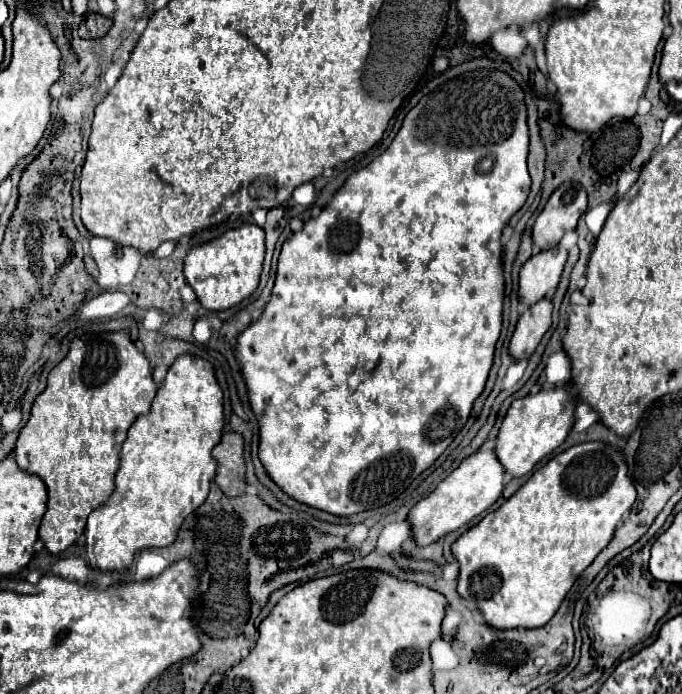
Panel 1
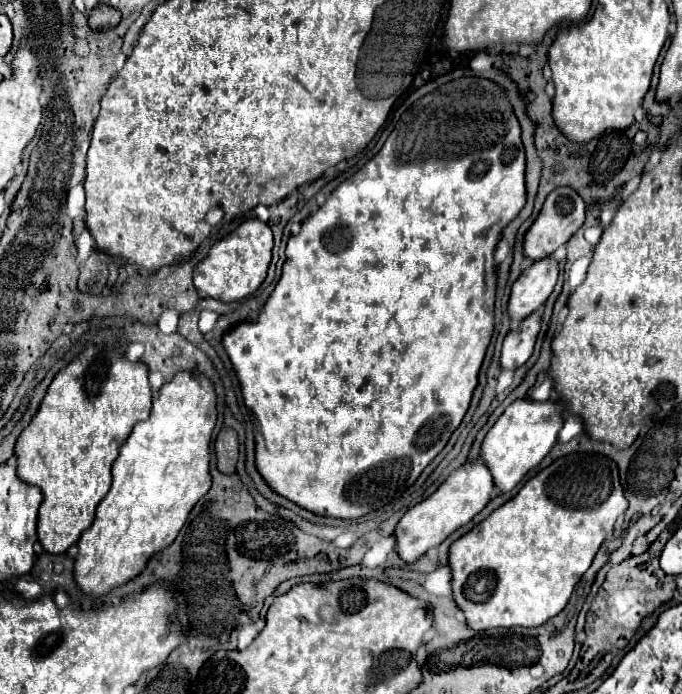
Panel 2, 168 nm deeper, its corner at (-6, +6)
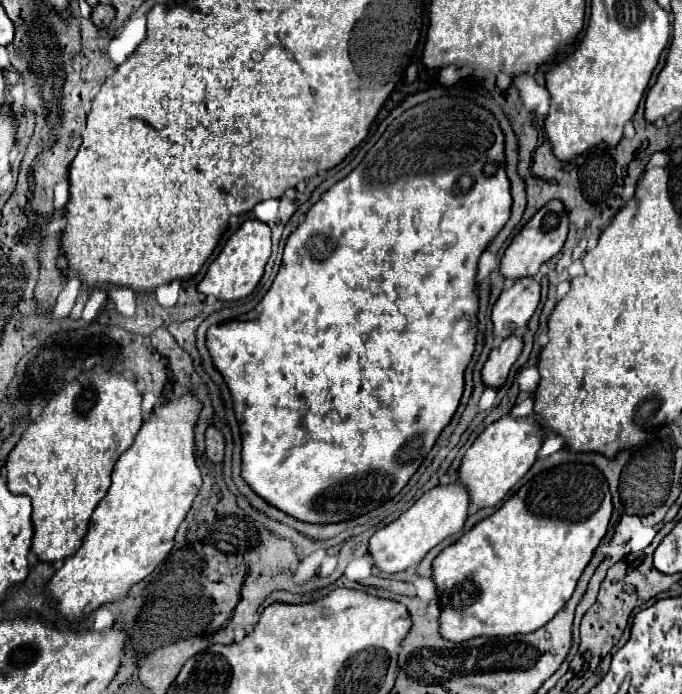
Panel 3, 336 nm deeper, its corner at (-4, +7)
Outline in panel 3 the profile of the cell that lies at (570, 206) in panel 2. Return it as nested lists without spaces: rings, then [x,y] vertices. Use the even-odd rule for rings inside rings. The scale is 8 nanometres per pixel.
[[[549,201],[543,209],[539,209],[533,219],[513,237],[513,241],[509,243],[509,247],[505,249],[503,257],[501,257],[501,263],[499,263],[499,273],[505,277],[505,279],[511,279],[511,281],[517,281],[521,277],[533,277],[537,275],[539,267],[543,263],[547,263],[551,257],[555,257],[565,239],[567,239],[567,211],[563,207],[561,201]]]

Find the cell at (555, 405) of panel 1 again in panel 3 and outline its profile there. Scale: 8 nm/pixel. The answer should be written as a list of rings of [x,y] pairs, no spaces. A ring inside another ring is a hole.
[[[509,415],[491,423],[467,449],[461,467],[457,469],[457,483],[469,493],[469,503],[483,507],[493,507],[503,501],[507,491],[531,469],[537,459],[537,451],[543,443],[539,437],[539,423],[527,419],[513,419]]]

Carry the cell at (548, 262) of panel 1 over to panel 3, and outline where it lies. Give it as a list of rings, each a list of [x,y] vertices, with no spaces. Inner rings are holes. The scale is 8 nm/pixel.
[[[523,277],[515,281],[513,287],[505,289],[491,311],[493,335],[499,339],[519,335],[525,329],[533,311],[537,309],[539,297],[541,285],[531,277]]]

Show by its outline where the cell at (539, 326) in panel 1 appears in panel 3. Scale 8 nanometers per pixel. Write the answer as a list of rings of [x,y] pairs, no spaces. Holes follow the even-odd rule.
[[[519,335],[507,337],[497,349],[493,349],[489,353],[489,359],[485,361],[485,365],[481,369],[483,385],[493,387],[493,389],[503,387],[507,381],[509,369],[517,361],[521,349],[523,349],[523,339]]]

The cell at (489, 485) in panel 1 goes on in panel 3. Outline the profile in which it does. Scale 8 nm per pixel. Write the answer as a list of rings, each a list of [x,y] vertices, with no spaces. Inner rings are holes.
[[[453,483],[445,487],[433,487],[421,499],[417,499],[413,507],[409,507],[405,513],[401,513],[395,521],[379,529],[369,539],[369,555],[373,557],[373,565],[385,575],[395,575],[417,565],[435,545],[463,529],[467,519],[467,507],[469,495],[465,493],[463,485]]]

